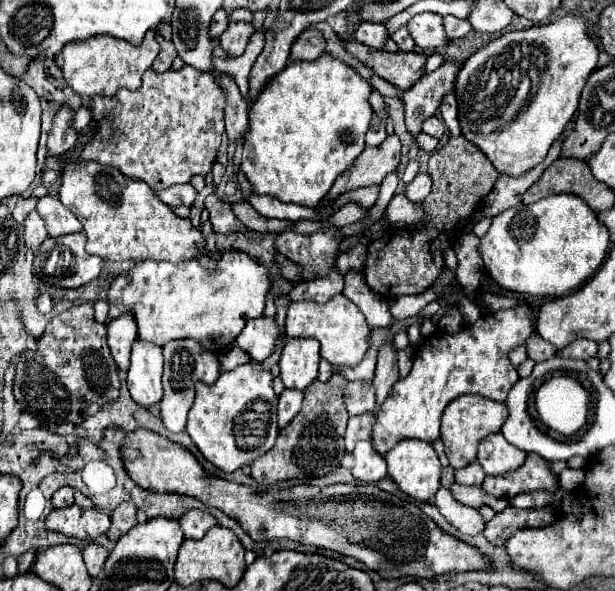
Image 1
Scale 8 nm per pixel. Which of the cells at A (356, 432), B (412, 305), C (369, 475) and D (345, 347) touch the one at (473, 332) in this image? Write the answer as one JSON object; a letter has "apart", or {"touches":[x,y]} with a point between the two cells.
{"A":{"touches":[374,426]},"B":"apart","C":{"touches":[376,450]},"D":"apart"}

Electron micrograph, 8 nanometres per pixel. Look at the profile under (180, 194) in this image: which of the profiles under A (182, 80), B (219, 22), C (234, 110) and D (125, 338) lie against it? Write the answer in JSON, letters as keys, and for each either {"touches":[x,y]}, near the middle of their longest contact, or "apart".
{"A":{"touches":[172,185]},"B":"apart","C":"apart","D":"apart"}

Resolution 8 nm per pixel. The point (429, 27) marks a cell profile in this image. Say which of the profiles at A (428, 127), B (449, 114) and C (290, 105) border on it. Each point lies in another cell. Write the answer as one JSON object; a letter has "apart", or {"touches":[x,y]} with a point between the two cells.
{"A":"apart","B":"apart","C":"apart"}

